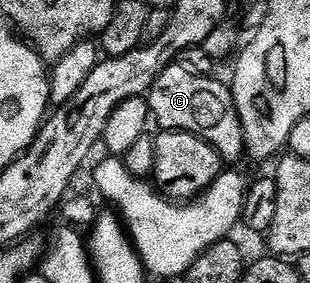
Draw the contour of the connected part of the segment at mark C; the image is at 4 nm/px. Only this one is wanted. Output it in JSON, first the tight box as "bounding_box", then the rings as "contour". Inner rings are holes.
{"bounding_box":[147,65,246,164],"contour":[[[183,65],[163,69],[147,96],[149,110],[158,128],[167,131],[186,131],[207,141],[221,154],[226,164],[237,163],[246,158],[245,134],[239,121],[233,92],[217,80],[217,77],[195,76]]]}

